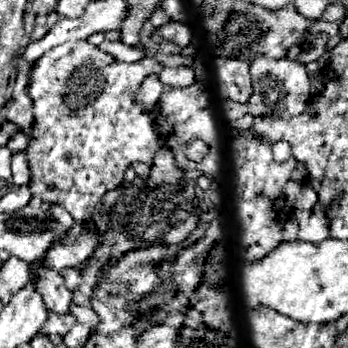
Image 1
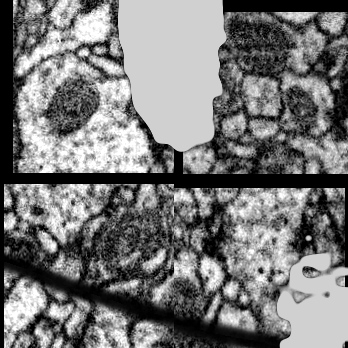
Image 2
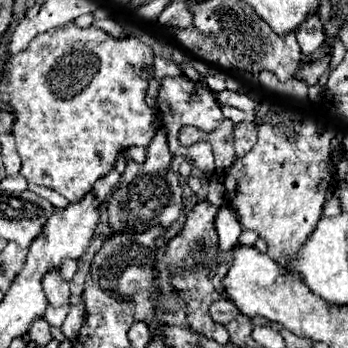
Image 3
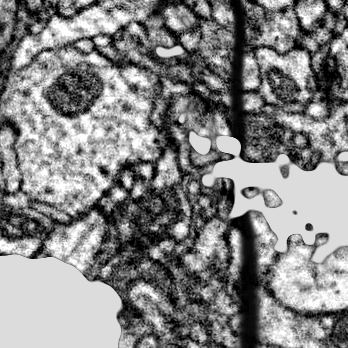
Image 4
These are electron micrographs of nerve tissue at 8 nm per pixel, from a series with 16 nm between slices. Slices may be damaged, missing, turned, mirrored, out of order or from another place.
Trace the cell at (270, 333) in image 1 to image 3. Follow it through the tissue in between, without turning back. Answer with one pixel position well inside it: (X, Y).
(260, 289)

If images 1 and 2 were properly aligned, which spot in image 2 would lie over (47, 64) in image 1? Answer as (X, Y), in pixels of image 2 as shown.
(37, 80)

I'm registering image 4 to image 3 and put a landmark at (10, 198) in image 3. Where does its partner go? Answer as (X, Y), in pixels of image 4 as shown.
(11, 215)

